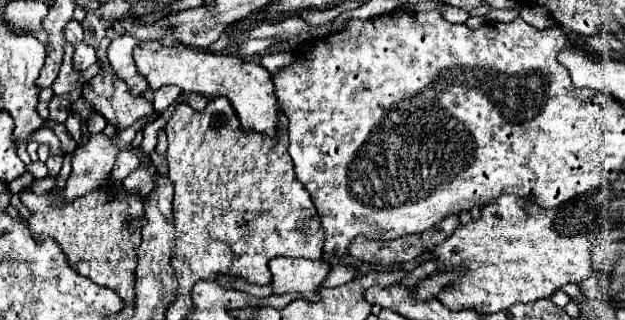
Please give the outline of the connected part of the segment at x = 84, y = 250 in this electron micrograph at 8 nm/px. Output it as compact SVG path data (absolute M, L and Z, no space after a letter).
M103 183L99 189L89 195L67 203L65 207L51 207L49 201L55 193L31 195L27 189L21 191L21 203L31 211L27 219L27 227L31 229L33 239L41 239L41 235L49 235L57 241L69 265L83 277L99 283L103 287L113 289L125 303L133 303L133 279L137 265L137 231L129 233L125 223L135 215L143 213L143 201L139 195L115 195L113 187Z

